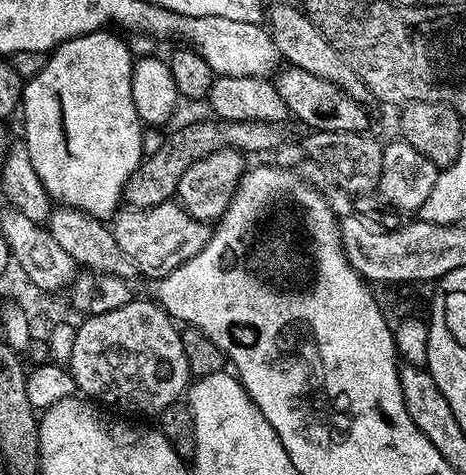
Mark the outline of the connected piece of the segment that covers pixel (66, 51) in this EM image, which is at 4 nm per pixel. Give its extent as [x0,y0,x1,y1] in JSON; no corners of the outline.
[22,31,146,219]

